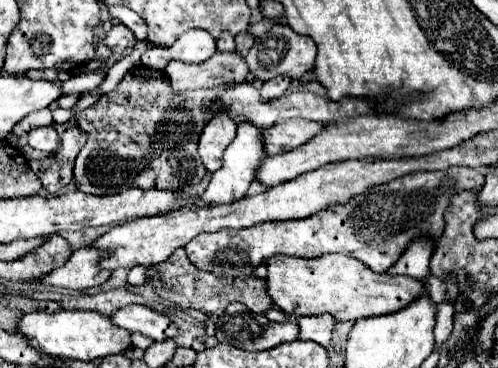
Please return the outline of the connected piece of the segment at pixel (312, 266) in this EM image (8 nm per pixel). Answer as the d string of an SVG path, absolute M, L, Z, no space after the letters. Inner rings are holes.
M324 254L318 258L274 256L268 264L268 292L274 304L286 314L318 316L332 314L336 320L360 320L368 316L392 314L424 294L424 282L410 276L376 274L356 258L344 254Z

